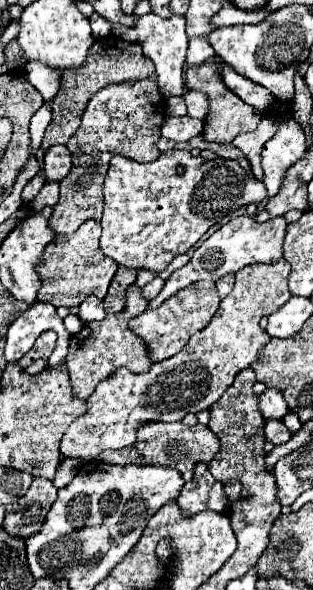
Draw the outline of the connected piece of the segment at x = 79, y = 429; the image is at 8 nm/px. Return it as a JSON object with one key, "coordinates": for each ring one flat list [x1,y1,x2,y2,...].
{"coordinates":[[285,260,239,270,235,274,233,292,221,300,209,326,193,334,179,354,155,362,145,374,133,374,127,368,119,368,97,386,87,398,87,412,67,428,61,440,61,454,65,458,91,460,103,450,131,446,135,442,135,432,143,422,175,422,189,412,209,410,209,406,233,384,235,376,255,362,259,348,271,340,271,336,259,328,259,320,279,310,291,298,287,288,289,270,291,266]]}

